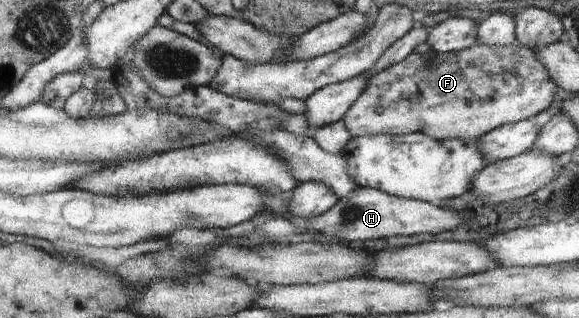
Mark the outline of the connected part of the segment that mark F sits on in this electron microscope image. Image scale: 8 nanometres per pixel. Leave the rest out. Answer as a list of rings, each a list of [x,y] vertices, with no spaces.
[[[477,44],[467,50],[447,54],[430,50],[425,54],[411,53],[400,63],[375,73],[369,79],[362,96],[341,121],[345,123],[345,129],[352,138],[424,132],[437,140],[480,139],[507,123],[516,123],[542,114],[553,105],[557,87],[545,65],[530,48]]]

